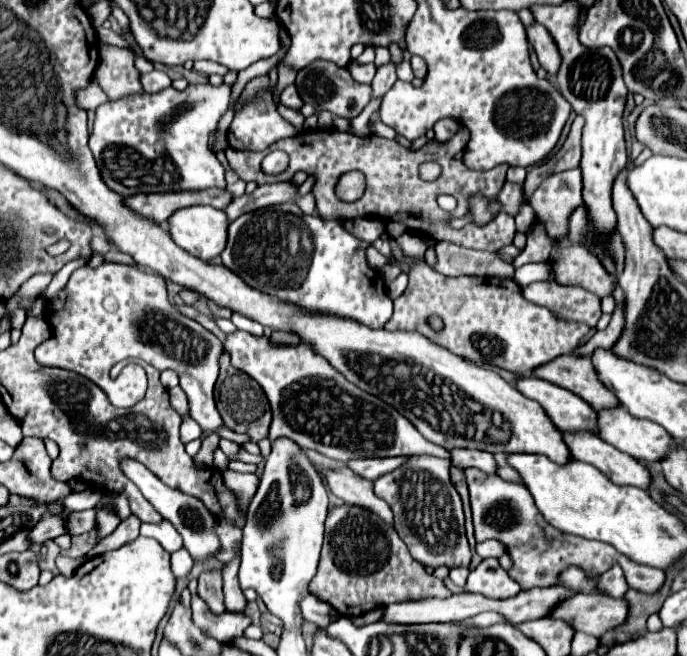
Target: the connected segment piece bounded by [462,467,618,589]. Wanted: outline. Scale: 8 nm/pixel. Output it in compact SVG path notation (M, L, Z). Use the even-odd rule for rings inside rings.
M466 467L462 471L470 491L476 541L480 543L486 539L498 539L508 547L508 553L514 561L508 575L518 581L522 589L556 585L560 569L564 569L566 565L578 565L588 575L598 575L612 567L618 553L612 545L558 533L556 529L552 529L552 525L548 525L544 517L540 517L540 511L534 505L534 497L524 485L508 485L504 479L486 475L474 467Z

